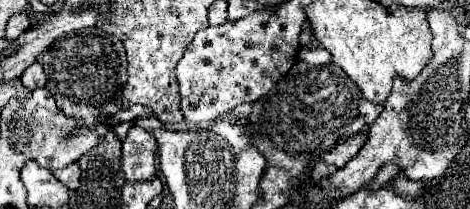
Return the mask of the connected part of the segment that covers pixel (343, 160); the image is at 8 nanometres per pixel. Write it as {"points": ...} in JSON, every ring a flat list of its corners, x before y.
{"points":[[358,133,358,135,352,135,350,139,346,139,346,141,342,141,342,143,338,143,334,149,330,149,330,151,326,151,324,155,322,155,322,159,326,161,326,163,332,163,332,165,336,165,336,167,344,167,360,149,362,149,362,145,366,143,366,139,368,139,368,135,366,133]]}

